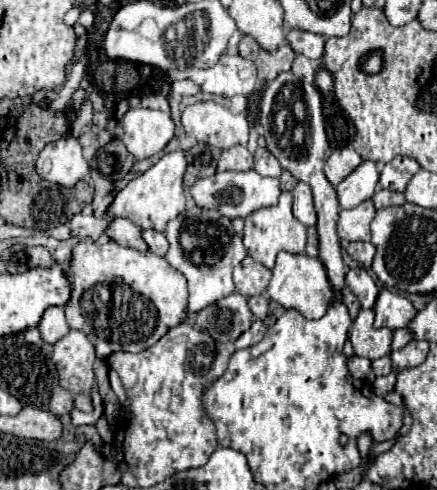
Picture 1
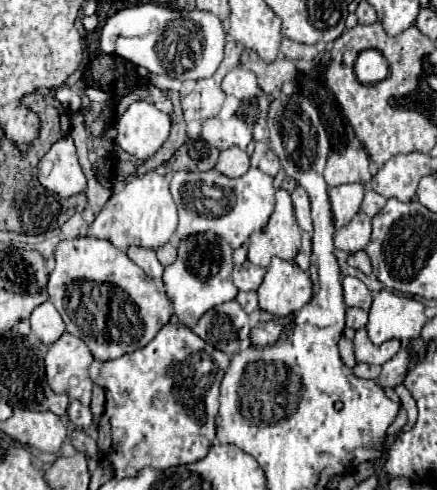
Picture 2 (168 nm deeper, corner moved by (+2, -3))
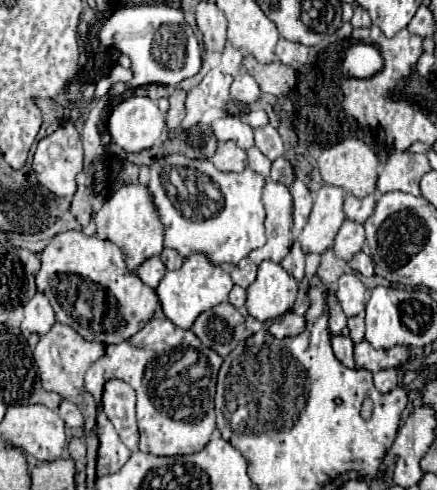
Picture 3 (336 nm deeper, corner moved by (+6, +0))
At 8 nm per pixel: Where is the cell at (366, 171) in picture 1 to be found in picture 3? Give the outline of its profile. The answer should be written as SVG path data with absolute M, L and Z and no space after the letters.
M322 186L316 192L310 220L298 238L304 252L322 254L334 242L338 228L346 220L346 214L342 212L344 198L346 192L338 186Z

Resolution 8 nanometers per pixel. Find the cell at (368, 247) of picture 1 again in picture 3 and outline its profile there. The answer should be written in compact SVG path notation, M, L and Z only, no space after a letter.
M364 252L354 254L348 264L350 264L352 270L356 270L356 272L360 272L364 276L374 276L374 264L372 264L372 260Z

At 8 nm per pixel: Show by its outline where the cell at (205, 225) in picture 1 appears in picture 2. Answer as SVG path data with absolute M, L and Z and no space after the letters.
M214 233L194 235L186 241L180 241L178 259L164 269L162 281L166 295L174 307L174 315L182 325L192 329L206 311L220 303L236 299L238 289L232 283L232 249Z

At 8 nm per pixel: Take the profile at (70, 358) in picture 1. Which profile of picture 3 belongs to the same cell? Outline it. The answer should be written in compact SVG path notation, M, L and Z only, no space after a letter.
M56 322L48 334L40 336L40 342L36 344L36 350L34 350L34 362L40 372L42 388L56 392L64 400L70 400L80 406L84 392L86 392L84 390L84 372L90 368L92 362L96 362L102 356L104 348L106 348L104 344L88 342L78 332L74 332L70 326Z

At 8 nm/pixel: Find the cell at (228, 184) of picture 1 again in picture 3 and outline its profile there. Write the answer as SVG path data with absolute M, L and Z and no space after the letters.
M172 154L150 166L150 192L164 224L164 246L174 248L180 256L204 252L214 264L238 264L252 250L266 244L262 188L266 178L244 168L242 172L220 172L210 160L192 160Z

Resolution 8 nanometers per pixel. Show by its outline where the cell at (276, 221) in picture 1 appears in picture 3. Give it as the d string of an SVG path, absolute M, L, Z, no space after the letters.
M266 182L264 192L262 192L262 202L266 206L266 238L268 238L268 242L262 248L252 250L248 258L254 264L260 264L264 260L280 262L286 256L286 252L290 252L290 244L292 244L292 196L284 184Z

